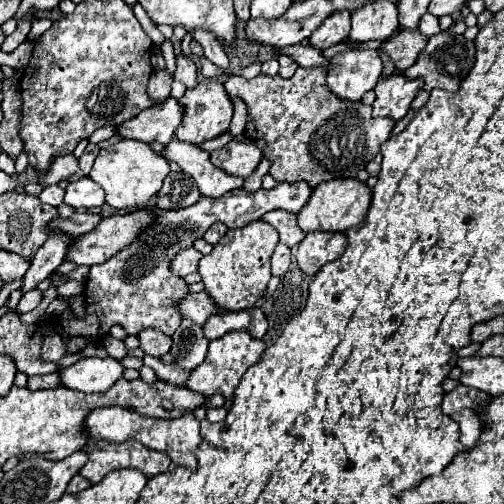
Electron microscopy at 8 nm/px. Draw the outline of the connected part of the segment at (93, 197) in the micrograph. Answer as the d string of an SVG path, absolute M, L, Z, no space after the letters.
M84 176L68 184L64 204L70 204L74 208L100 208L104 204L104 190L96 186L90 176Z

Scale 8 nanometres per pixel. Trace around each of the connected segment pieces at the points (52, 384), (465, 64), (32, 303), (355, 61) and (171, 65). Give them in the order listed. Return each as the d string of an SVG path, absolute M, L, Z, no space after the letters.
M52 372L52 374L46 374L46 376L34 376L28 380L28 388L34 390L34 388L58 388L62 386L62 380L58 378L60 372Z
M442 30L440 34L428 38L428 44L424 46L424 50L420 52L418 60L414 66L410 66L404 76L408 78L422 78L424 80L424 90L432 90L432 88L444 88L444 90L458 90L458 84L466 78L466 74L470 72L470 68L474 66L474 42L466 40L464 36L456 36L450 30Z
M34 290L34 292L24 294L16 312L30 312L30 310L34 310L42 302L42 298L44 298L44 292L40 292L40 290Z
M352 50L338 54L338 66L328 72L328 88L344 100L360 100L382 76L382 58L378 50Z
M166 39L161 46L161 51L166 62L166 71L172 76L176 69L176 57L173 45L170 40Z

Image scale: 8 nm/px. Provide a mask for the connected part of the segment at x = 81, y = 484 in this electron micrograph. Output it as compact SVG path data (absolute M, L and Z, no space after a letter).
M76 474L72 480L70 480L70 484L68 484L68 492L72 492L72 494L76 494L76 492L82 492L82 490L86 490L86 488L90 488L90 480L88 478L84 478L84 476L80 476L80 474Z

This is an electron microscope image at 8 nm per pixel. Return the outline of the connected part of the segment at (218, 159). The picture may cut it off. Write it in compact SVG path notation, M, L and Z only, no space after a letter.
M230 140L224 148L210 154L210 160L230 176L248 178L262 160L262 150L254 142Z

